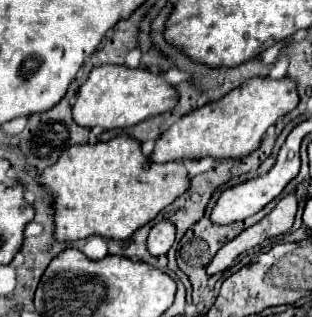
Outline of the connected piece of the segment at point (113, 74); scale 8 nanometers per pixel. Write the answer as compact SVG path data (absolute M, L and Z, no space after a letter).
M98 66L90 72L86 84L76 94L76 102L72 104L72 118L78 126L84 128L130 128L150 116L172 110L176 102L176 90L160 74L152 74L144 68L130 70L126 66Z

